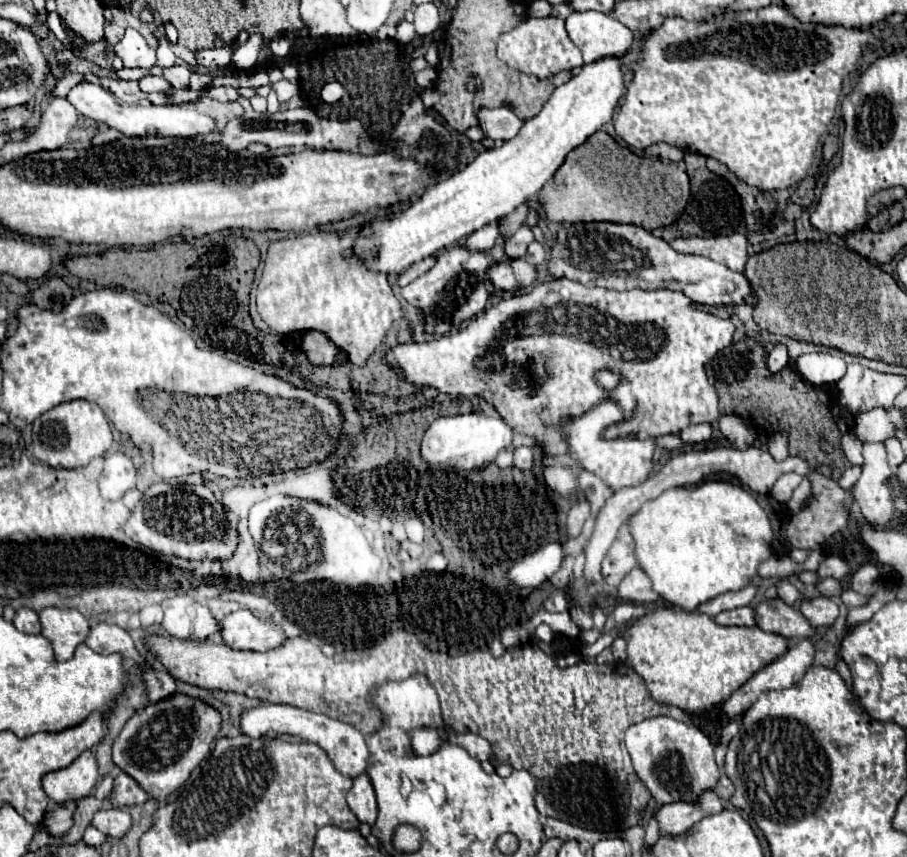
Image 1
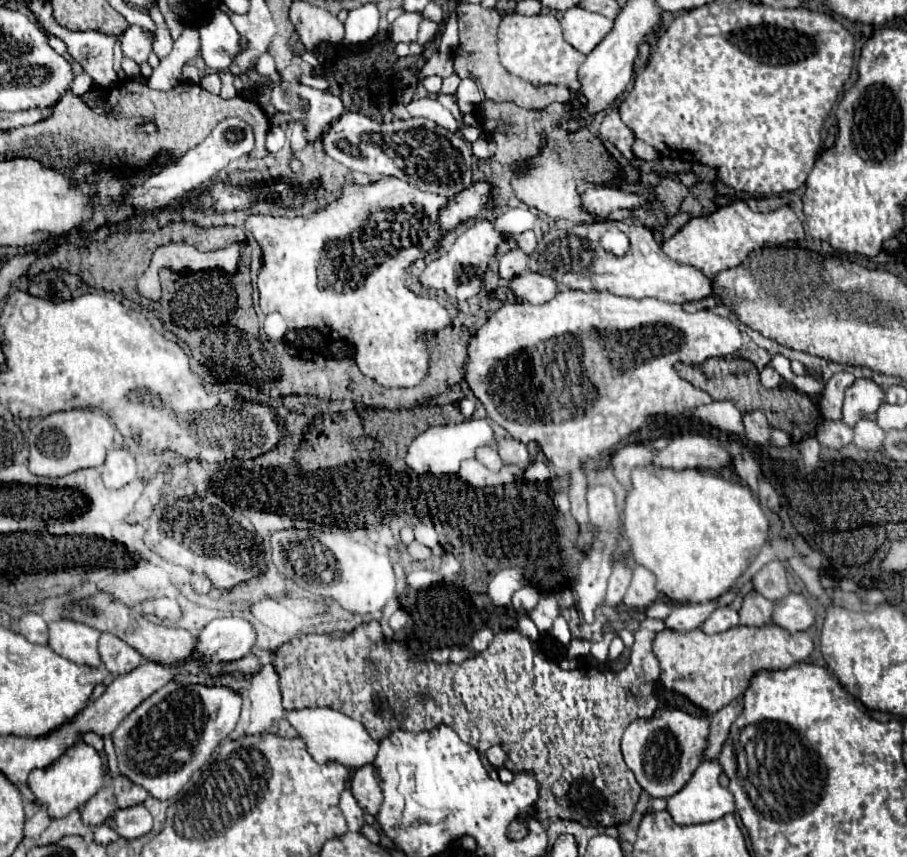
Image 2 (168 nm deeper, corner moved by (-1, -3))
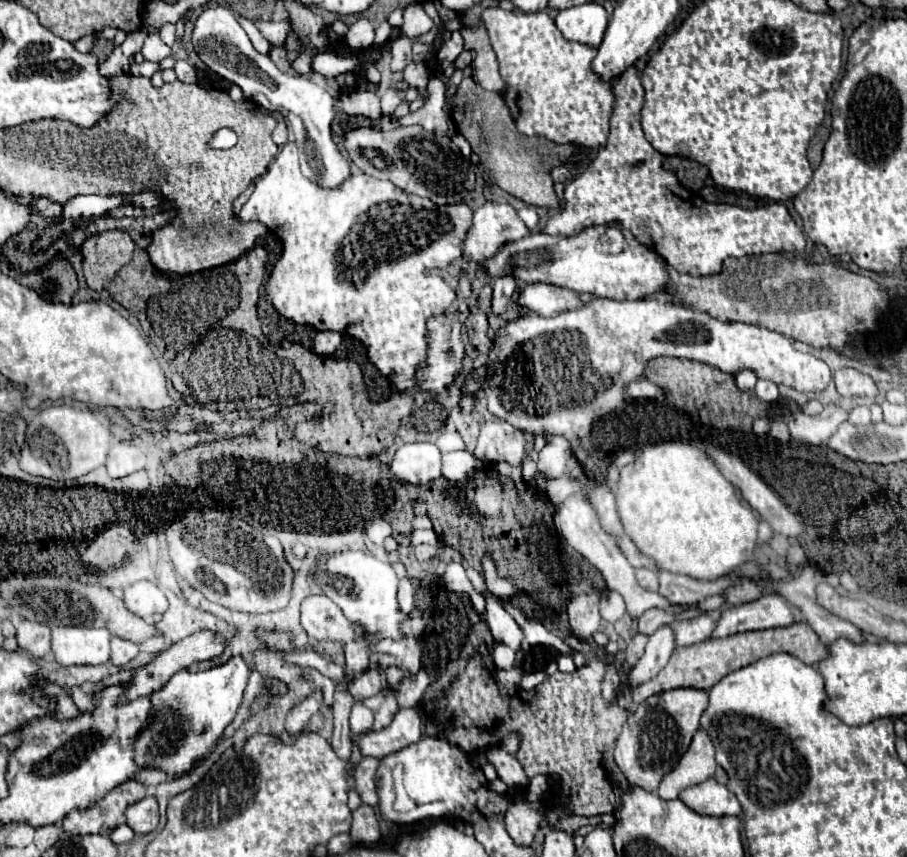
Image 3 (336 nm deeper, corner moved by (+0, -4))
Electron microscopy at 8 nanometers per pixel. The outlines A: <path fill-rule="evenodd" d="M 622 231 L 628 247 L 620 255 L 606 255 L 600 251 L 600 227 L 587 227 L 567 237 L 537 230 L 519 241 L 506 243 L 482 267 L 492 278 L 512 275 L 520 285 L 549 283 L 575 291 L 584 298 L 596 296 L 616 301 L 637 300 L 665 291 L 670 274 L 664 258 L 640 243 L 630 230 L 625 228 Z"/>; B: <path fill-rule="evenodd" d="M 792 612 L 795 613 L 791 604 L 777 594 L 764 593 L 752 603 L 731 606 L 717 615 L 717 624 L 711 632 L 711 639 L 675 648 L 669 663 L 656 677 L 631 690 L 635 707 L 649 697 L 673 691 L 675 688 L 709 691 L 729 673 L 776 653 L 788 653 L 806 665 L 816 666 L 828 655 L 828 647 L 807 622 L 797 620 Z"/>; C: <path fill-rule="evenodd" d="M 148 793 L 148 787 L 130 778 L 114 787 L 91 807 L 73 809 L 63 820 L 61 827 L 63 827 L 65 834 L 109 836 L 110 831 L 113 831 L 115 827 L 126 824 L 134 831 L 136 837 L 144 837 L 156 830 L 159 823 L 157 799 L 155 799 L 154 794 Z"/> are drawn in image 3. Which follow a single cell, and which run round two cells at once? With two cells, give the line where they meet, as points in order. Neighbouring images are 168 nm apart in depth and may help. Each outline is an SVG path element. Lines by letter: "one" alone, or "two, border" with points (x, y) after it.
A: one
B: two, border (797, 620), (787, 626), (745, 630), (734, 634), (727, 634), (724, 637), (711, 638)
C: two, border (148, 794), (133, 802), (124, 811), (125, 823)

